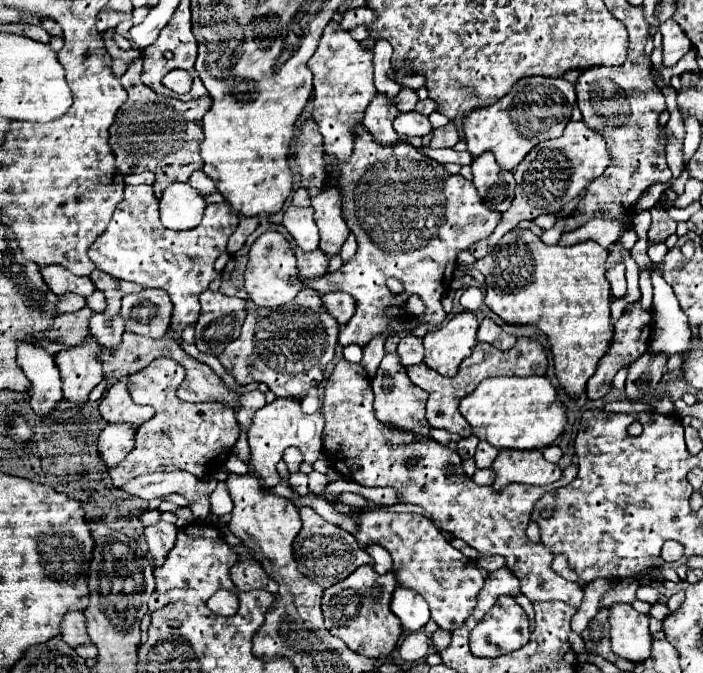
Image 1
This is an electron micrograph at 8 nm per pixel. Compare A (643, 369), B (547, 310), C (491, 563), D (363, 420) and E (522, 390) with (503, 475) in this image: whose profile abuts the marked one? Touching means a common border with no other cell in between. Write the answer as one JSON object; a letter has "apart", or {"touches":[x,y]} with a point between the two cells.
{"A":"apart","B":"apart","C":"apart","D":{"touches":[526,484]},"E":{"touches":[520,449]}}

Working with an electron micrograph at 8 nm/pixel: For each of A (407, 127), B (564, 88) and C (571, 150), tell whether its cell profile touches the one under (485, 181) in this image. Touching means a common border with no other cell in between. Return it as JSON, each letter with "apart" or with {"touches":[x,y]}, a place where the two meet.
{"A":"apart","B":{"touches":[495,160]},"C":{"touches":[515,184]}}

